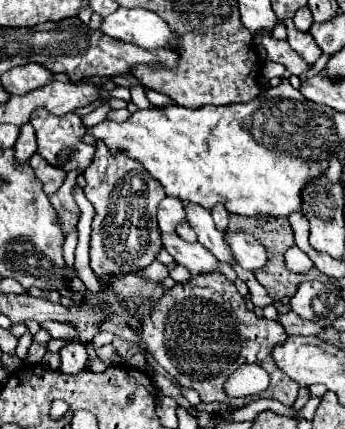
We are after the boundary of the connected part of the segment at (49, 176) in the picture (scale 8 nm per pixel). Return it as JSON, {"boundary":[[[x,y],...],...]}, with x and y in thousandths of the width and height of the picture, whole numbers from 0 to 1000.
{"boundary":[[[101,357],[101,361],[84,371],[84,385],[96,389],[101,408],[107,408],[113,422],[125,427],[125,441],[130,441],[136,455],[154,455],[154,450],[177,436],[183,417],[188,417],[188,399],[183,399],[183,394],[165,394],[165,389],[142,385],[113,357]]]}

